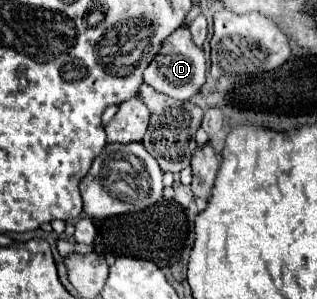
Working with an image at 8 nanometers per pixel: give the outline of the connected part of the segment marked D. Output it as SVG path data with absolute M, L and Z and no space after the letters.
M182 27L164 41L160 53L148 65L148 69L144 73L144 81L150 87L154 87L156 91L160 91L172 99L178 99L178 101L188 101L192 95L196 95L200 91L200 87L206 81L206 61L204 61L202 49L192 43L188 29Z

